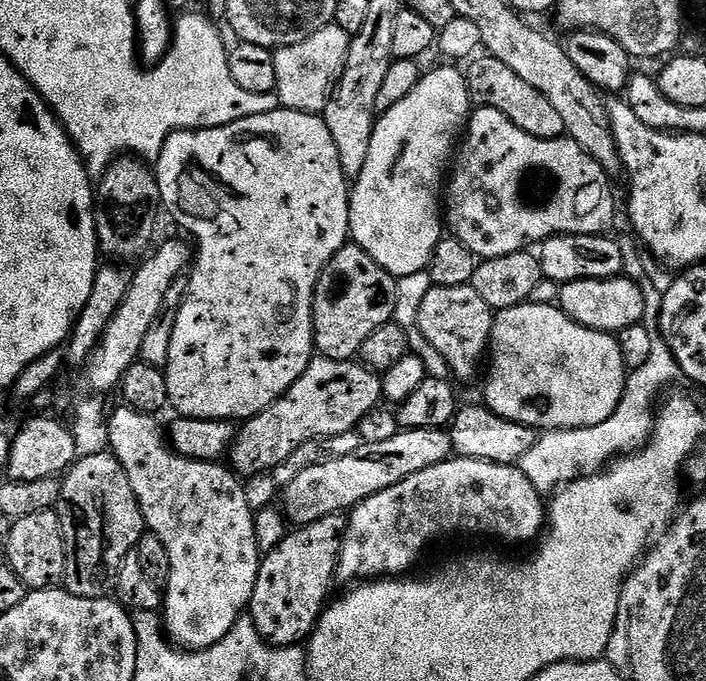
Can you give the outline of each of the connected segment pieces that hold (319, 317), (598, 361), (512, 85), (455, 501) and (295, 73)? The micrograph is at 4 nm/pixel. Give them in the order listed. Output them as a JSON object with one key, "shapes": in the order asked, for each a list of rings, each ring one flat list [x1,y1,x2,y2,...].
{"shapes":[[[349,242,330,258,330,262,320,272,320,281,316,283,316,297,312,303,312,330,314,348,325,360,350,360,359,357,362,342,374,334,384,324,389,323,396,315,397,277,391,276,385,268,378,266,366,250]],[[555,303,546,304,519,304,513,308,507,308,505,312,496,312,492,322,492,339,490,341,490,360,492,356,492,365,488,368,488,381,484,384,484,400,483,403,494,414,498,414,502,418,506,418,510,422,518,422,524,424,528,428,537,430,559,430,562,428,593,428,602,422,606,422,606,418,610,418,616,412,616,408,620,404,620,400,624,397,624,389,628,386,628,377,630,369,628,363,622,358,622,350,620,349,620,341,611,332,599,332,593,328,582,326,571,316,564,313,564,309]],[[487,54,480,57,482,57,481,60,473,59,468,64,469,68,466,68,468,94,473,105,481,108,493,108,506,114,506,118,510,118,510,122,514,122,514,126,526,130,526,134,530,134,534,138,558,140,565,135,562,114,558,114,558,110,554,110,554,106,550,106,550,102,541,92,534,90,534,86,530,86,530,82,518,78,518,74,506,62,498,62,498,58]],[[449,458,443,460,438,466,430,466,402,482,398,486,390,486,390,490,382,490,370,498,363,500,356,508,353,508,347,517,348,529,344,532,344,546,340,551,340,561,336,567,336,580,356,580,352,582,372,582,377,578,396,578,401,574,408,574,412,567,420,560,424,548,431,546,435,540,444,540,447,536,489,536,492,540,505,540,508,544,524,544,527,540,532,540,536,535,539,537,546,528,546,500,545,497,522,474,519,467,511,464,491,464,485,460,466,460,463,458]],[[333,22,318,30,318,34,302,38,302,42,275,49,272,53,276,75,275,95,280,97,281,105,295,112,323,113,330,102,332,91,336,89,340,75,344,73,351,45,352,37]]]}

